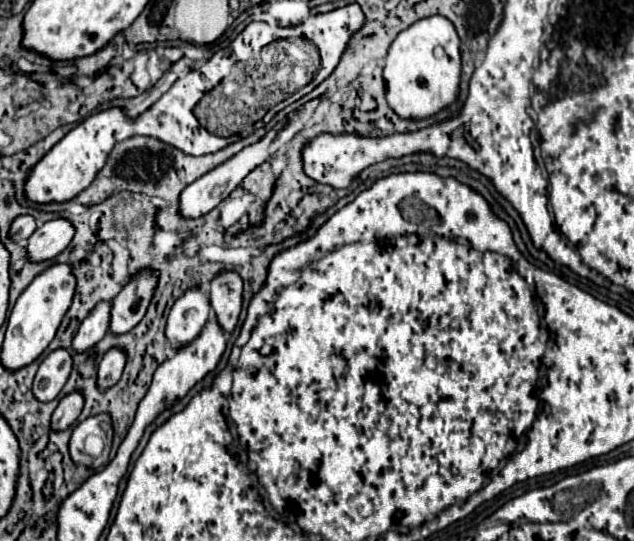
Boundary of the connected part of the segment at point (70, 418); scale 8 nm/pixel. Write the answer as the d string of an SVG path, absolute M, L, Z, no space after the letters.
M72 392L72 394L64 396L64 398L60 400L58 408L56 408L54 414L52 414L50 428L56 430L56 432L70 428L70 426L78 420L78 416L80 416L80 412L82 412L82 402L84 402L84 398L82 398L80 392Z

